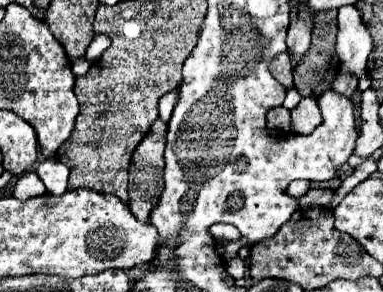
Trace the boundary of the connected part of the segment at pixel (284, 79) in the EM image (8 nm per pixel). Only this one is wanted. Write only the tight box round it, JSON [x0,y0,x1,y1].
[272,53,292,89]

